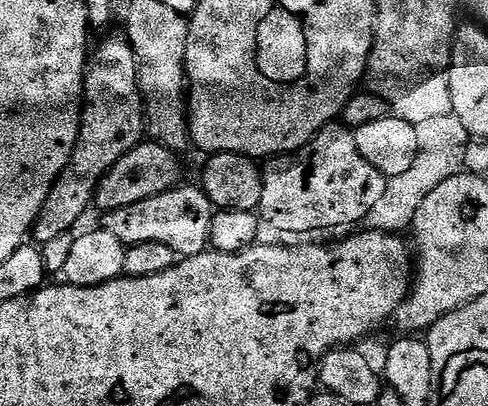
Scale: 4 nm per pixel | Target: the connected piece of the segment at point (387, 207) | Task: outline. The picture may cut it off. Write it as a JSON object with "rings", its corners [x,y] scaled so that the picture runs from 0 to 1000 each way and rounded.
{"rings":[[[932,278],[881,291],[879,298],[857,305],[852,315],[857,320],[857,384],[846,409],[840,409],[840,419],[797,441],[783,495],[773,495],[773,505],[758,517],[758,527],[746,544],[756,569],[803,579],[834,569],[873,485],[906,448],[949,421],[953,374],[959,367],[963,337]]]}

